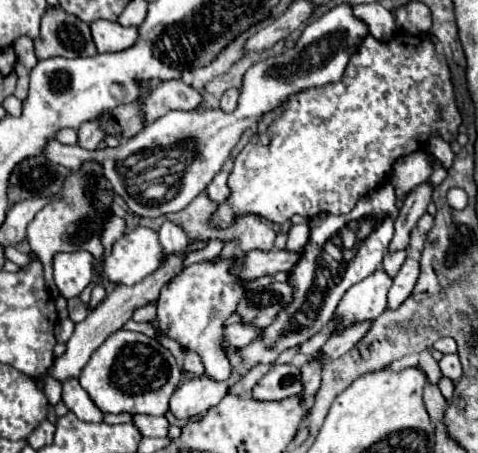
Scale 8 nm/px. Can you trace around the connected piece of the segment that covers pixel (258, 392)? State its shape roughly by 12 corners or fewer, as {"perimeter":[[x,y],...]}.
{"perimeter":[[278,365],[254,385],[252,399],[280,401],[302,391],[298,369]]}

